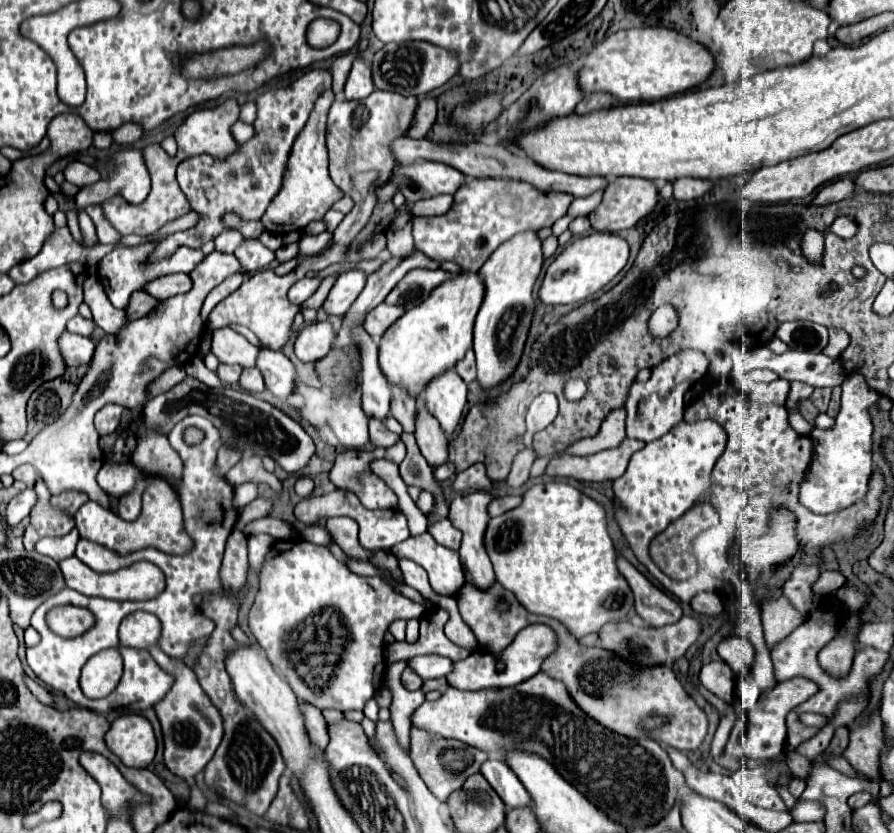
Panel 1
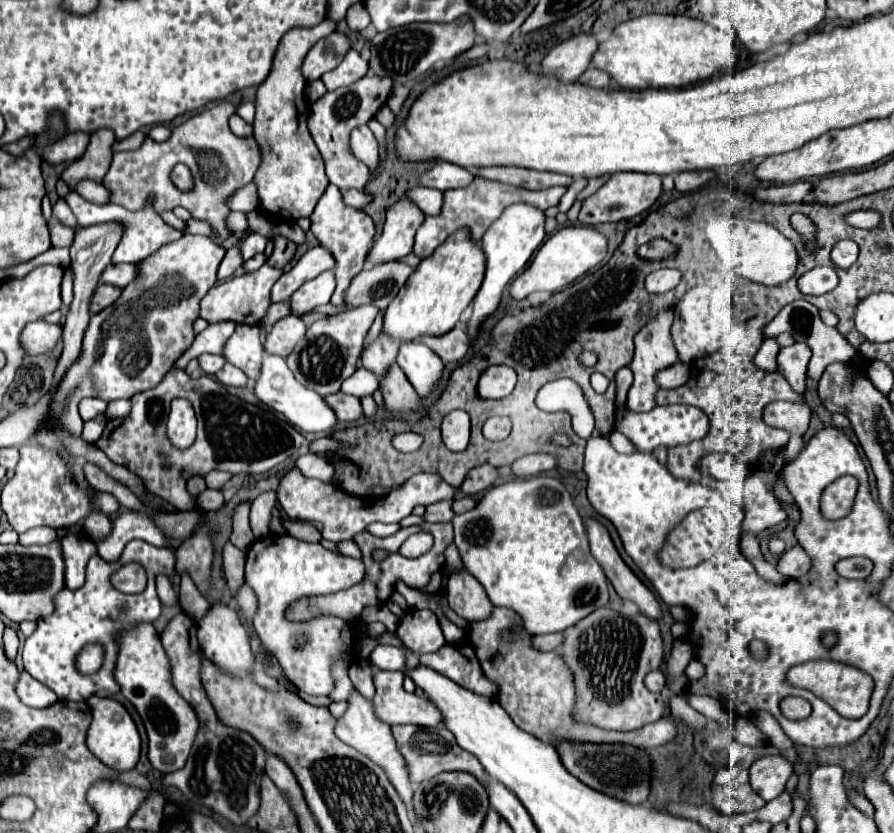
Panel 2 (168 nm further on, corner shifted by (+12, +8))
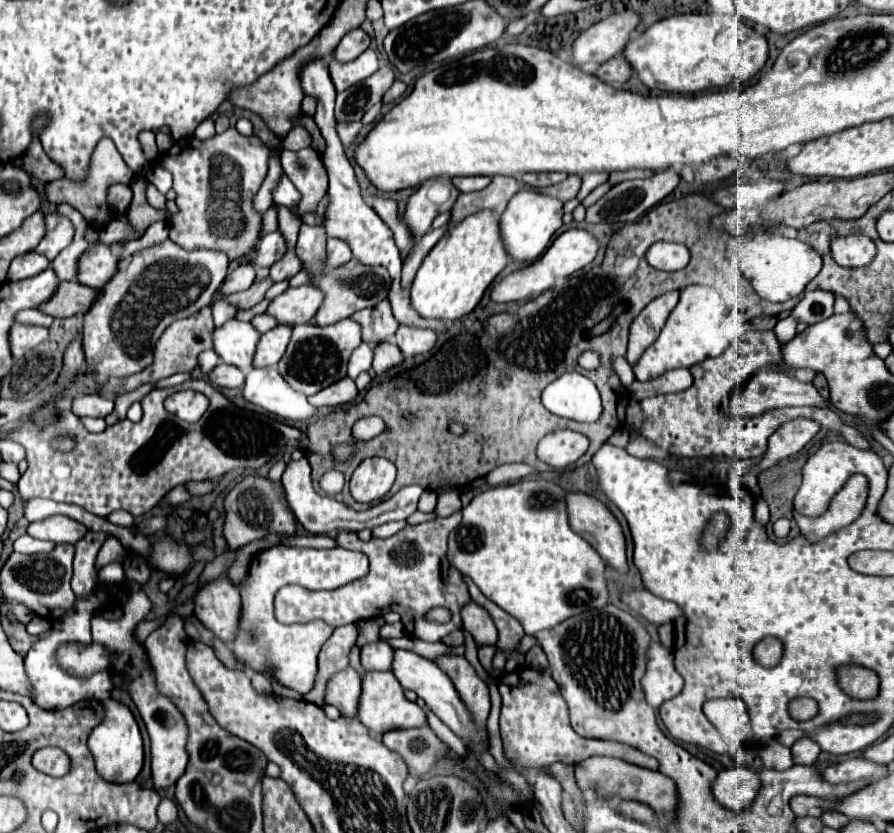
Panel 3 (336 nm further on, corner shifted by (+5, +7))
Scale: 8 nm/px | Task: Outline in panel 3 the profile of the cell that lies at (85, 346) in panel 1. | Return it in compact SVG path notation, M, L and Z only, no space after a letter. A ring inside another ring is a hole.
M15 323L9 329L9 347L11 347L11 355L15 359L23 357L23 353L31 351L35 345L39 345L41 341L47 339L47 329L45 327L33 327L33 325L19 325Z

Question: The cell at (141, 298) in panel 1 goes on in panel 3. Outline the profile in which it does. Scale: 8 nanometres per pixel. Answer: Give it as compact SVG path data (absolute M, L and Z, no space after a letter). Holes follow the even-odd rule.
M59 281L51 299L39 305L39 311L51 317L73 317L83 315L97 297L97 289L79 285L77 281Z

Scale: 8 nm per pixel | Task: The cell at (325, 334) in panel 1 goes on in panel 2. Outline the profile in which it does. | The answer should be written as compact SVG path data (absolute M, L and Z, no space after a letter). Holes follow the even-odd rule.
M286 316L282 320L278 320L268 336L266 336L266 352L272 352L272 354L278 354L278 356L290 356L290 352L294 350L294 346L306 336L306 324L302 322L300 316Z

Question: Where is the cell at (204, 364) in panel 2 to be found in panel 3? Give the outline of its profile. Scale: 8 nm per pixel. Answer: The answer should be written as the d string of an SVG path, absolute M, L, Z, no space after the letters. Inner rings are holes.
M203 351L199 355L199 367L203 373L209 373L217 363L219 363L219 355L215 351Z

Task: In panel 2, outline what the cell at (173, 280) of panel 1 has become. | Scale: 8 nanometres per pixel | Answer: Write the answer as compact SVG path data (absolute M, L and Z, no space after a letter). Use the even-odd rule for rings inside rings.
M110 264L104 270L102 282L118 286L118 288L126 288L130 282L134 282L138 278L138 274L140 274L140 270L136 264Z

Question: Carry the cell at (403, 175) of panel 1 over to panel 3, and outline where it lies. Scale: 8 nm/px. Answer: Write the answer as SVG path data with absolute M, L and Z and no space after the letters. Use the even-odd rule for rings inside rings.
M455 177L451 179L453 185L461 191L461 193L469 193L469 191L481 191L491 183L491 177Z

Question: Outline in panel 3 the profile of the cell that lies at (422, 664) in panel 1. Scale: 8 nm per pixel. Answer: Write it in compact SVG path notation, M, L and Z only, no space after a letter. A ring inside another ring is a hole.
M387 641L367 643L361 647L361 665L365 671L389 671L393 661L393 649Z

